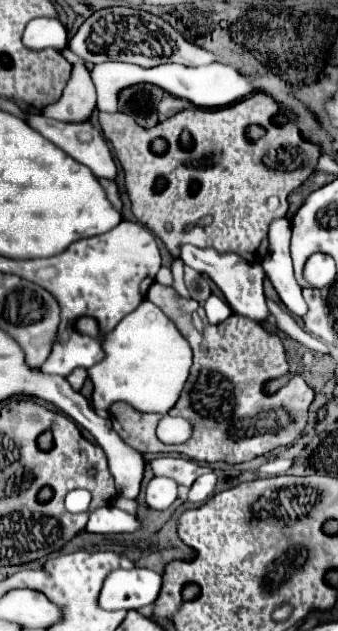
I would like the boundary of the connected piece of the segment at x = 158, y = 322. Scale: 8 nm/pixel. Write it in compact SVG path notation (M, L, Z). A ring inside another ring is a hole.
M149 300L131 311L119 325L103 335L105 357L87 373L95 385L93 407L107 409L115 401L125 401L143 413L167 413L179 399L193 364L192 349L169 317Z

